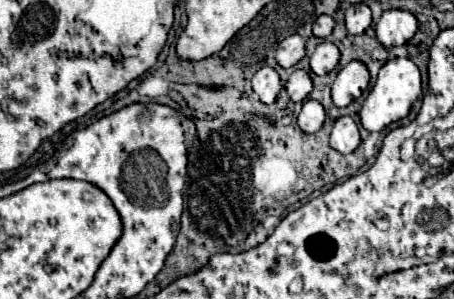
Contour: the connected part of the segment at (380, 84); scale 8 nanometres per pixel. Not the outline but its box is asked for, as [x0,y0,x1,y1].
[360,58,422,132]

